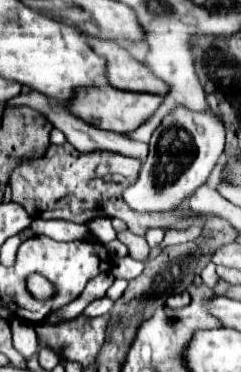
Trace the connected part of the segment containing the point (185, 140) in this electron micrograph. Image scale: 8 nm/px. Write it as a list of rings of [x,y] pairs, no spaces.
[[[189,109],[171,111],[149,141],[149,155],[141,165],[139,177],[123,191],[125,203],[135,213],[177,211],[207,181],[211,169],[223,153],[225,129],[213,111],[195,113]]]

